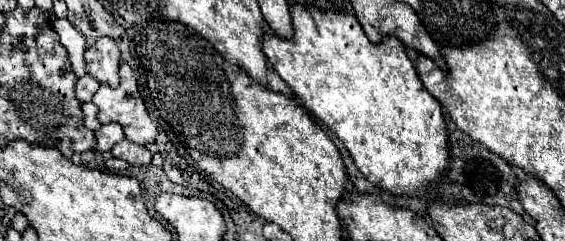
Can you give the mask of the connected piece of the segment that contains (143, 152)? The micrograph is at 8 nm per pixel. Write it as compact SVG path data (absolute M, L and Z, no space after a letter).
M127 139L117 143L111 149L111 153L113 153L113 157L123 159L131 165L149 165L151 163L151 151L145 145L137 145L137 143L131 143Z

